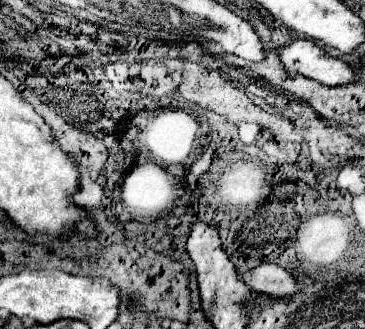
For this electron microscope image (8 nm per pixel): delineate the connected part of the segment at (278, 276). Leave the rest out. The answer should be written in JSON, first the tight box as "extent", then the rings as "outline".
{"extent":[248,265,300,299],"outline":[[[258,265],[250,275],[248,275],[248,285],[254,291],[260,291],[264,295],[284,299],[290,295],[300,293],[300,287],[296,285],[296,279],[282,267],[278,265]]]}

